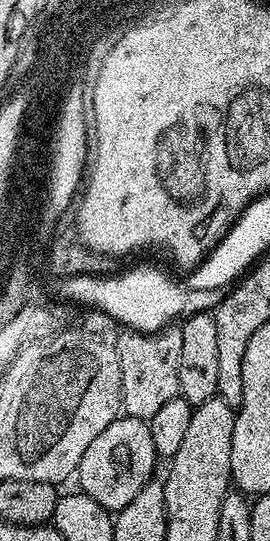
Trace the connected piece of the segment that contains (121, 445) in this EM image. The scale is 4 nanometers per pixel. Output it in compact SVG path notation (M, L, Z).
M121 415L90 446L86 454L82 454L82 462L78 469L80 476L79 491L85 492L94 502L98 502L109 512L121 512L146 486L148 480L153 479L152 472L158 465L158 457L154 450L154 438L150 438L150 430L143 420L135 420L133 416Z

